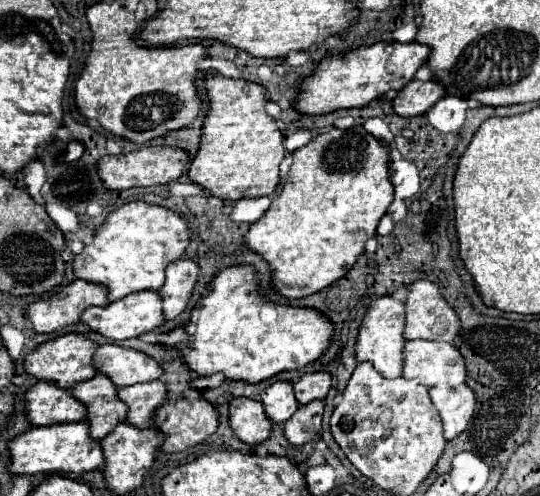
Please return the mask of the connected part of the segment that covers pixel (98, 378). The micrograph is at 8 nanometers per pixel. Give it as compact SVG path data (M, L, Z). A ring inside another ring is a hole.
M96 373L92 379L78 383L72 395L82 401L88 409L90 435L94 439L104 439L118 423L126 421L126 403L118 397L118 387L110 377Z

